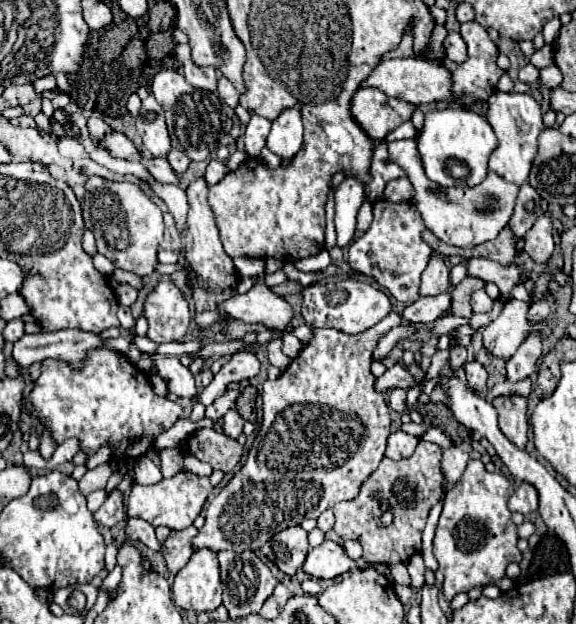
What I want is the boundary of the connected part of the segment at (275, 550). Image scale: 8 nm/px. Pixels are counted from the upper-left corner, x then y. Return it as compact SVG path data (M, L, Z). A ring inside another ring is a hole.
M299 525L279 531L267 545L261 547L261 553L287 575L295 575L303 565L309 551L307 531Z

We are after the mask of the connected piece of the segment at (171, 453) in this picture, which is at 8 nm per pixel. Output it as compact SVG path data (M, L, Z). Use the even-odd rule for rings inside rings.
M163 449L159 453L159 459L159 467L165 477L173 477L173 473L179 473L183 469L183 457L179 449Z

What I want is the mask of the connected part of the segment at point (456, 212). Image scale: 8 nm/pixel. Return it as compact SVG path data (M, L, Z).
M415 139L387 143L387 149L389 149L389 161L403 167L413 183L415 207L419 209L425 227L441 241L457 247L475 247L479 243L493 241L499 235L499 231L509 225L519 193L519 187L515 183L505 181L495 171L489 171L487 177L477 187L467 187L447 193L443 187L433 185L433 181L425 177Z

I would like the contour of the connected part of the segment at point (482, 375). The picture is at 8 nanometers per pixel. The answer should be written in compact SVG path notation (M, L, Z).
M467 361L463 365L463 369L465 369L465 375L467 375L469 387L473 387L477 393L485 393L487 391L487 387L485 387L485 381L487 381L485 367L479 361Z

